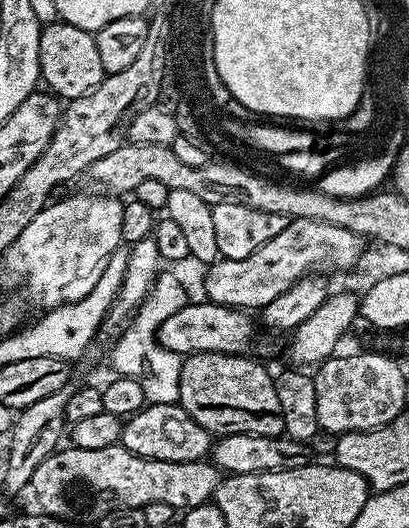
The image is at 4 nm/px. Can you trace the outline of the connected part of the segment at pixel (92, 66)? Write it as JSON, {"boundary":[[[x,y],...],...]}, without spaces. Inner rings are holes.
{"boundary":[[[61,21],[43,26],[40,33],[40,69],[41,82],[47,83],[51,87],[47,88],[62,101],[79,99],[92,93],[92,89],[100,86],[107,76],[104,64],[100,61],[100,52],[96,50],[93,34]]]}

